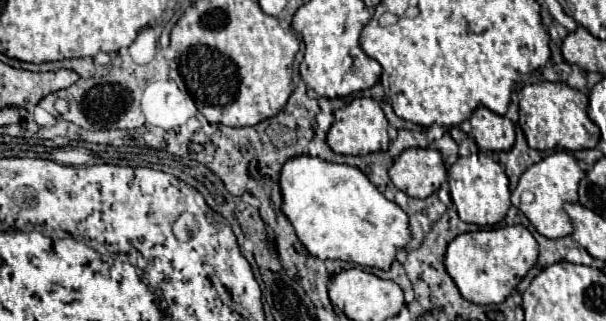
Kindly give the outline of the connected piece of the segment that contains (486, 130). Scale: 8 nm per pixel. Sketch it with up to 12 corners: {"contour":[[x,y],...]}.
{"contour":[[485,106],[471,116],[483,152],[509,150],[515,126]]}

